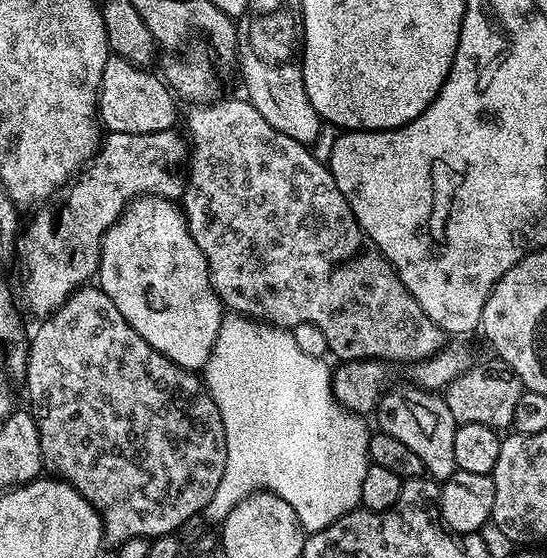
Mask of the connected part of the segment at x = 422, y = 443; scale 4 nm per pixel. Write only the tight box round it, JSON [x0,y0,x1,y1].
[377,385,457,481]

